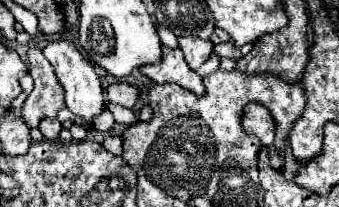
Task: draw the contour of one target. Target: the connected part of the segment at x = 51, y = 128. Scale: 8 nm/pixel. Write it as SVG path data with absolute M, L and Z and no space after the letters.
M44 118L44 120L40 122L38 130L42 132L42 136L44 136L46 140L54 140L54 138L58 138L58 134L60 134L60 130L62 130L62 124L60 124L56 118Z

